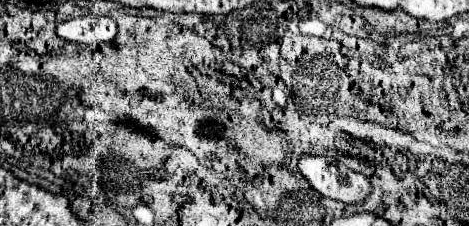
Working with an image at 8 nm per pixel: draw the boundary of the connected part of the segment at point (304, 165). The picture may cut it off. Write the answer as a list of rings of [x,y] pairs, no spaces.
[[[305,155],[299,159],[299,171],[319,195],[335,201],[355,205],[363,203],[371,193],[371,183],[363,173],[345,167],[333,157]]]

